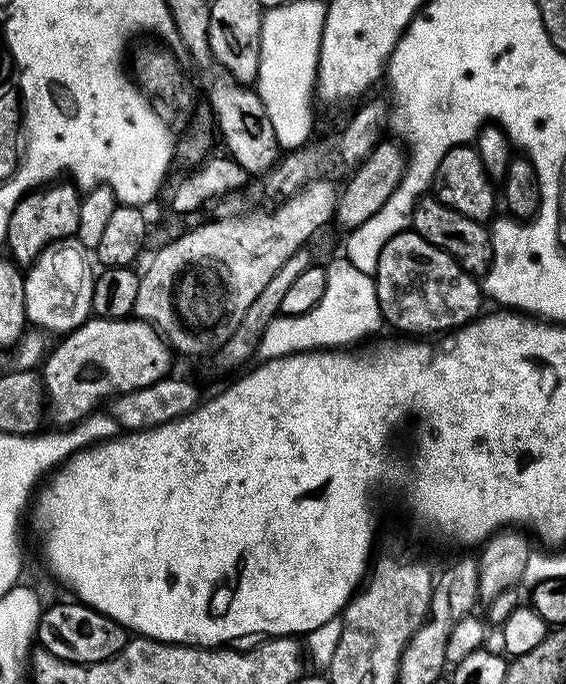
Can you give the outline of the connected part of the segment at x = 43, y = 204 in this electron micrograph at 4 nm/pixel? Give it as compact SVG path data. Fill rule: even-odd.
M64 183L45 187L48 188L45 192L36 190L31 194L25 194L16 201L16 209L12 212L11 224L8 225L6 246L12 251L11 259L17 265L31 266L36 263L40 252L47 244L75 237L80 225L82 192L75 184Z

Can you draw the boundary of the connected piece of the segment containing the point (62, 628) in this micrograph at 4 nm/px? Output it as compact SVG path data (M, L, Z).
M71 603L52 604L49 608L47 605L43 609L38 640L47 652L70 662L93 664L118 654L118 650L122 650L122 646L128 643L129 633L118 622L86 604Z

